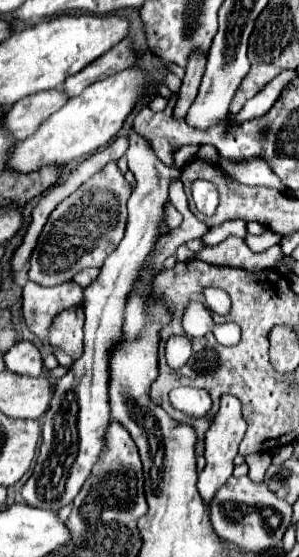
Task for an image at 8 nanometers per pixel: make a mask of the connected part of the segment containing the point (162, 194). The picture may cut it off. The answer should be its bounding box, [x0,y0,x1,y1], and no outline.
[23,129,181,511]

